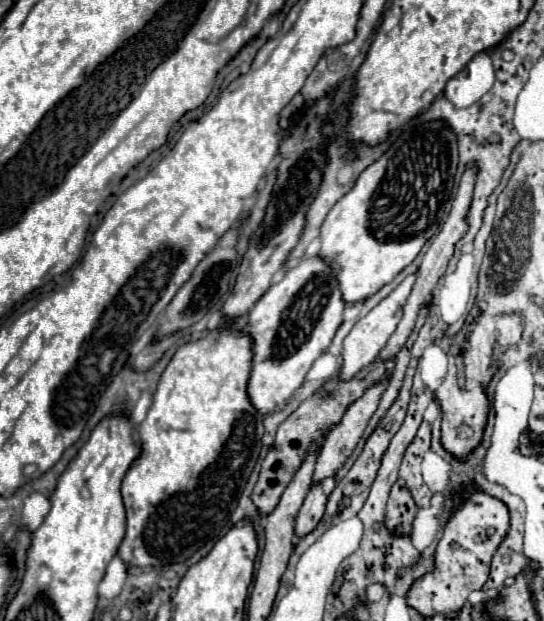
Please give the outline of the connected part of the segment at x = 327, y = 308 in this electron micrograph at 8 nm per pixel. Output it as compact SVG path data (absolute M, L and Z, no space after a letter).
M319 256L309 260L299 260L293 268L285 270L285 276L281 282L271 286L259 298L259 302L251 308L247 322L243 326L243 332L253 340L253 368L249 374L247 392L249 392L249 402L253 404L253 408L257 408L257 412L261 412L263 416L271 414L275 406L287 402L289 396L293 396L293 392L303 384L313 362L329 348L337 328L341 326L343 308L345 308L345 302L341 298L337 280L329 264Z

